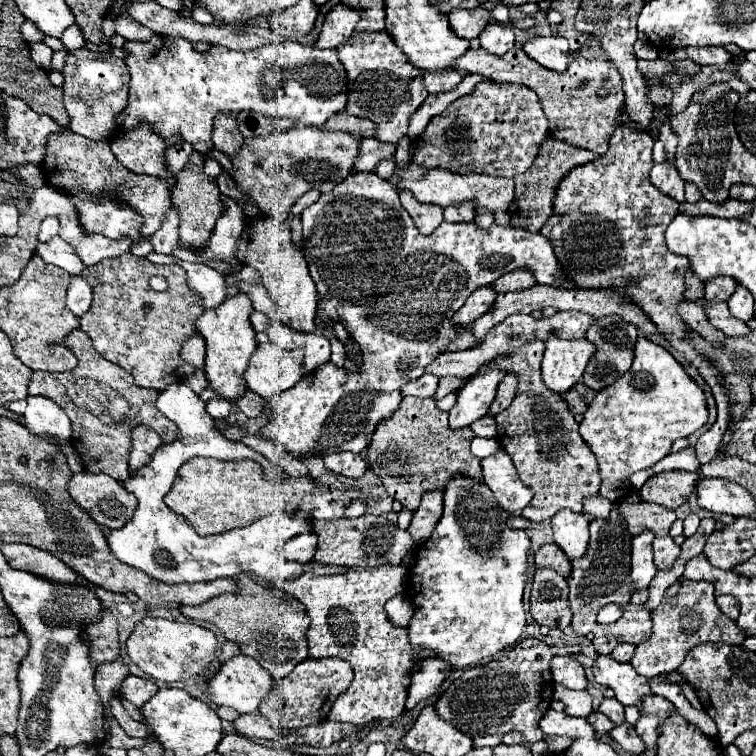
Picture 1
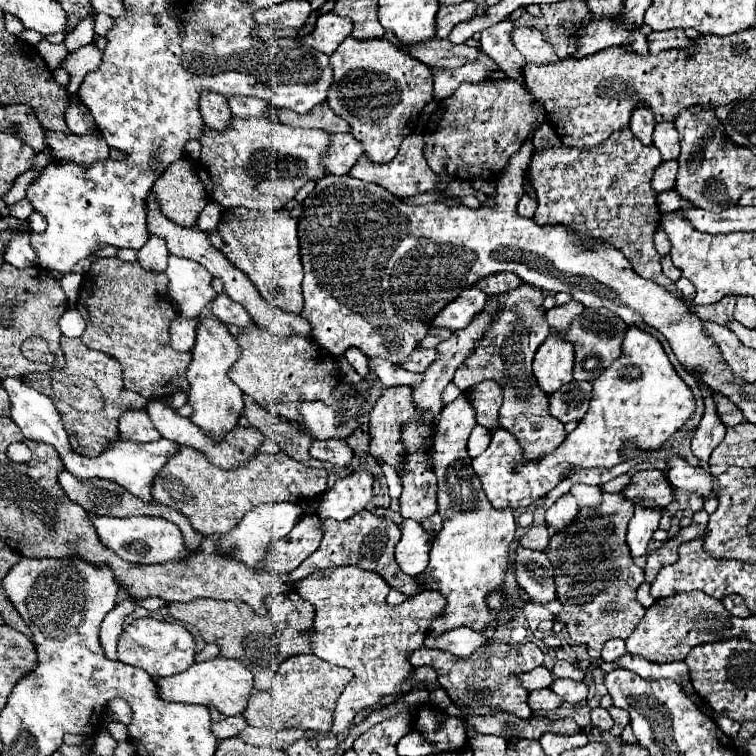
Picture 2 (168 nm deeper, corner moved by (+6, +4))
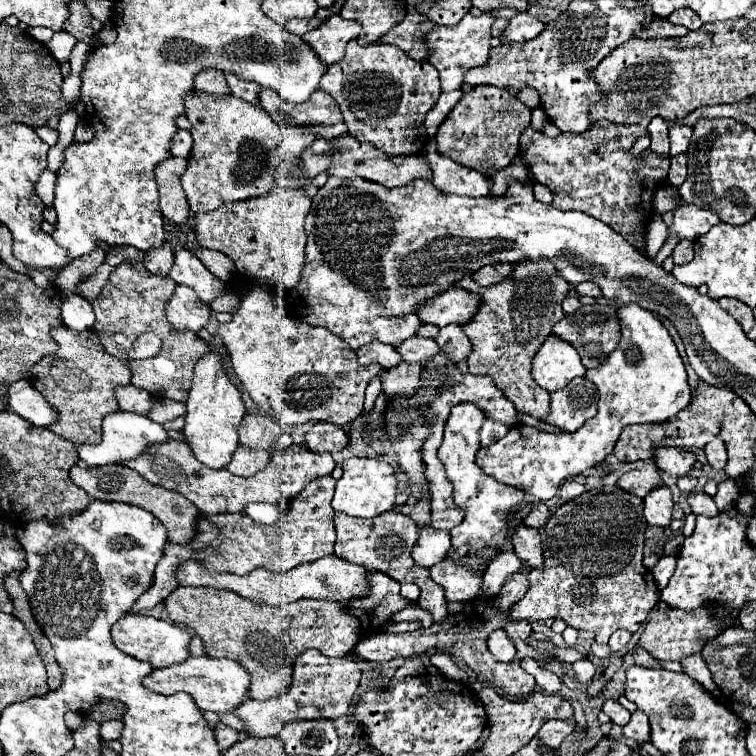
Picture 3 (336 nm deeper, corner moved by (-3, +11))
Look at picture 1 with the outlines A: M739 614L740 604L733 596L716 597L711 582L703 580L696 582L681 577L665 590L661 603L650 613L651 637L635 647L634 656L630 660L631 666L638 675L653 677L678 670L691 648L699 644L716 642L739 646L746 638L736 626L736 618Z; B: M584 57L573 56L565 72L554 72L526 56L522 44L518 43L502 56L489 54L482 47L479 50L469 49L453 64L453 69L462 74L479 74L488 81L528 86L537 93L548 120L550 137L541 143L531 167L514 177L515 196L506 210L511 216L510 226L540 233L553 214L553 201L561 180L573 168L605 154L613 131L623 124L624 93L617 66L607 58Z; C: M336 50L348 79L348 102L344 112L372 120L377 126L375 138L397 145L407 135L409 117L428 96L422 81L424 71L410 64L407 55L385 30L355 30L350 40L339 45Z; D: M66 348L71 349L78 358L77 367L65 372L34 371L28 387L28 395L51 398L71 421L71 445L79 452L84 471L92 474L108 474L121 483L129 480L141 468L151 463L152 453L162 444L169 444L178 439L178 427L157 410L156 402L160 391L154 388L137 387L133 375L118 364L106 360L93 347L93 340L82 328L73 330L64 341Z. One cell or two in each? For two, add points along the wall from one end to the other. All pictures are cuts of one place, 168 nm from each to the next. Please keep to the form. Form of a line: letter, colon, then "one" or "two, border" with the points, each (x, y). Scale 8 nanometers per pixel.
A: two, border (715, 596), (714, 600), (717, 607), (735, 621)
B: two, border (550, 137), (552, 136), (571, 145), (586, 148), (599, 155)
C: one
D: two, border (163, 443), (150, 427), (138, 425), (131, 432), (127, 460), (132, 474)

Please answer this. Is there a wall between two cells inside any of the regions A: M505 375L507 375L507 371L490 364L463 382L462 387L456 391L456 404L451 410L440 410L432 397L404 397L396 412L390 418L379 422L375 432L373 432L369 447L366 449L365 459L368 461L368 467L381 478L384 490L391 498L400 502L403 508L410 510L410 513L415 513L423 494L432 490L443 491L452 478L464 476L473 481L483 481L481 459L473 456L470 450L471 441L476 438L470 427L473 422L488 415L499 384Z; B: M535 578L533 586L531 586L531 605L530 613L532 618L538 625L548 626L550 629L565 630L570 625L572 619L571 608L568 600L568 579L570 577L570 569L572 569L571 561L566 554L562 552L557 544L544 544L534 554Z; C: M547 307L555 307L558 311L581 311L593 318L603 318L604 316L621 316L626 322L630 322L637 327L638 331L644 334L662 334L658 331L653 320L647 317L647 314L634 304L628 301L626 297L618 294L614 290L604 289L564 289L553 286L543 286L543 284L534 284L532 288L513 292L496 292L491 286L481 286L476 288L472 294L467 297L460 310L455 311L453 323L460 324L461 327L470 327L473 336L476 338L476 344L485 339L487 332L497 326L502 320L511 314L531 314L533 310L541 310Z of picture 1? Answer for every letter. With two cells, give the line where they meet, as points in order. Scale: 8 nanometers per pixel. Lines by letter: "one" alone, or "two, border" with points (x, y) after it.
A: two, border (448, 411), (447, 420), (451, 427), (470, 426)
B: two, border (537, 568), (550, 567), (567, 579)
C: two, border (498, 293), (495, 296), (492, 308), (481, 315), (470, 327)

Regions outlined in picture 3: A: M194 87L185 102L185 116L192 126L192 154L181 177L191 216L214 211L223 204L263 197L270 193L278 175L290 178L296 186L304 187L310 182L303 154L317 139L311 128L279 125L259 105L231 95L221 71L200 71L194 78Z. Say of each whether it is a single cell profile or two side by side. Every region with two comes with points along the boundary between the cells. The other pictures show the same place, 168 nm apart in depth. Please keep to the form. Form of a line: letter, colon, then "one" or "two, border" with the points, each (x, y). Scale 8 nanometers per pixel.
A: two, border (195, 90), (219, 97), (230, 95)

